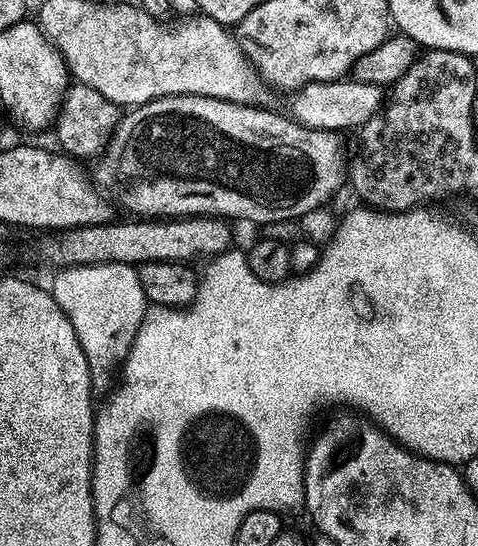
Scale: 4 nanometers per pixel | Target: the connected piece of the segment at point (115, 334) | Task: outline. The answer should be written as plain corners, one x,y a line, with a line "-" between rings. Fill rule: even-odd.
127,263
62,267
54,275
57,276
53,279
53,287
51,286
53,300
57,302
59,309
63,309
67,321
71,321
71,329
75,329
75,337
79,337
79,345
83,345
83,357
87,357
93,390
97,393
108,392
114,386
125,358
129,355
135,333
139,333
139,325
147,310
147,300
143,285
139,285
137,267

